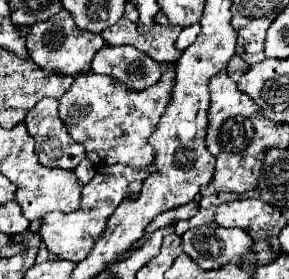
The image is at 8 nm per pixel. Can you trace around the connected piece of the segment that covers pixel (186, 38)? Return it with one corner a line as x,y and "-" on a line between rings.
192,24
188,28
182,28
182,32
180,32
178,40
176,40
176,48
186,50
194,42
194,38
198,36
198,30
200,30
200,24

